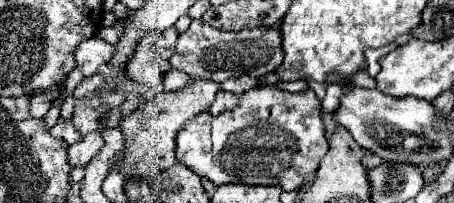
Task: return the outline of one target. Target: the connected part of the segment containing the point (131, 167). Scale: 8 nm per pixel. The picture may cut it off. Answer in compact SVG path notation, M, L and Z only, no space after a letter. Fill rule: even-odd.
M193 79L193 87L185 87L181 91L171 91L171 93L161 93L149 103L141 105L123 121L123 135L125 135L123 157L113 159L111 167L119 163L121 165L119 169L127 177L155 179L159 171L175 163L175 139L177 139L179 129L185 127L189 121L193 121L197 115L201 115L201 111L213 103L217 91L219 91L217 83Z

